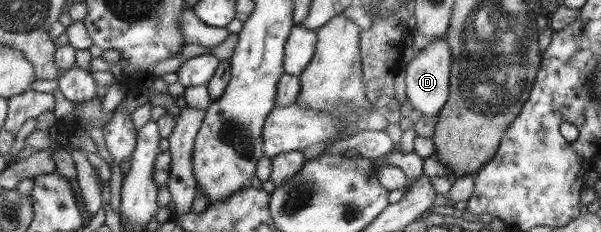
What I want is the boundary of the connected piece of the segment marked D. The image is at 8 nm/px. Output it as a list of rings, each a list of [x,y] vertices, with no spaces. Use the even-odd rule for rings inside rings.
[[[445,36],[423,42],[423,49],[416,51],[415,55],[404,68],[406,99],[408,99],[412,109],[421,112],[421,116],[437,115],[449,95],[448,80],[452,58]]]

